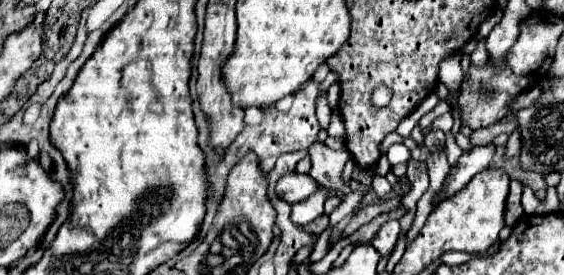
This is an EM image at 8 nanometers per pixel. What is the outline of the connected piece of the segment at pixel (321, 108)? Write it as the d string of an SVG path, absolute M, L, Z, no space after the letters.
M321 95L319 101L317 101L317 119L319 119L321 129L327 129L329 123L331 123L331 109L327 105L327 97L325 95Z

